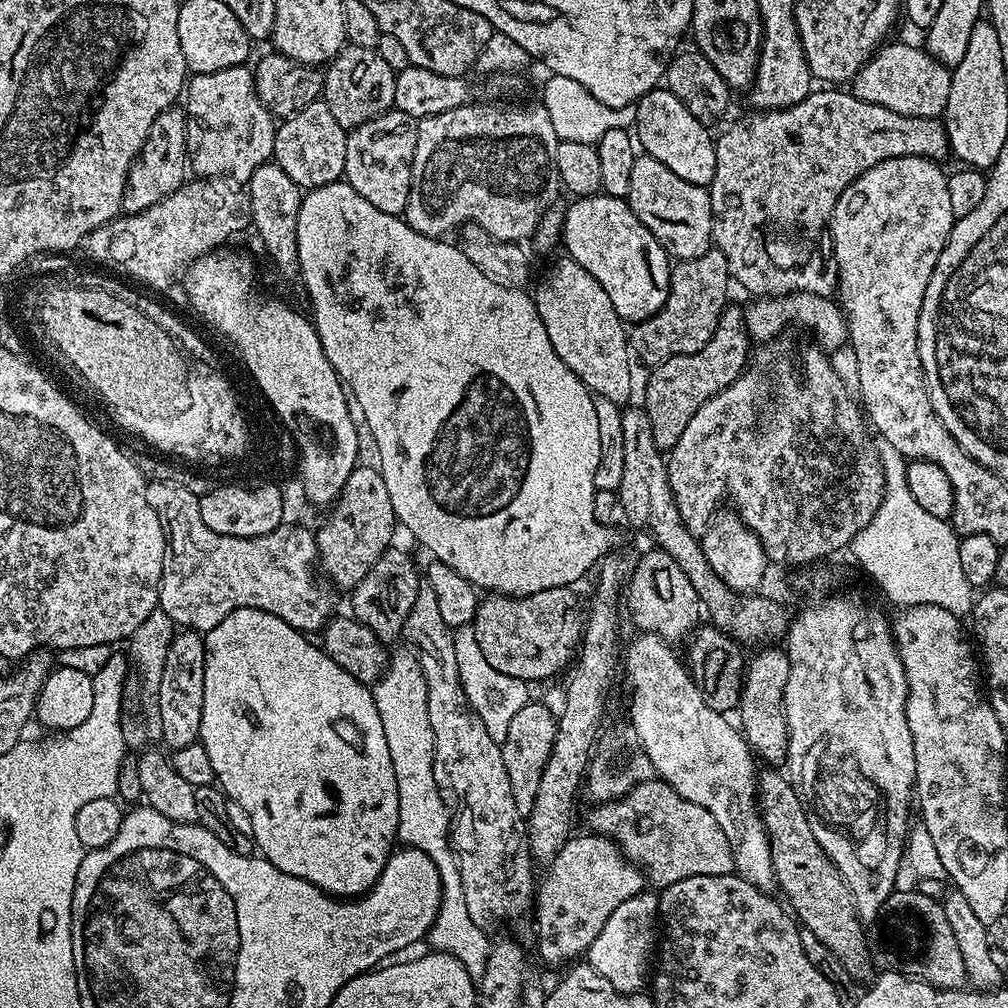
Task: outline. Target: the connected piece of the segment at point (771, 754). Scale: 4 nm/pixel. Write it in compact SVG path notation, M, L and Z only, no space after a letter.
M764 646L756 657L749 659L744 674L744 693L740 695L739 727L749 748L765 765L780 766L788 759L788 726L784 713L784 687L788 677L788 654L776 646Z

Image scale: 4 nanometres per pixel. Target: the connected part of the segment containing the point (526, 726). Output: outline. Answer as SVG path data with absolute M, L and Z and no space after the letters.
M535 702L526 703L522 706L522 710L518 710L518 714L514 714L514 719L511 720L509 728L506 729L506 738L500 744L502 762L506 766L506 778L510 778L510 794L514 794L514 806L518 806L518 814L522 817L527 818L534 810L534 800L538 798L543 770L550 758L550 750L554 746L557 723L557 713L551 712L546 705L535 704Z

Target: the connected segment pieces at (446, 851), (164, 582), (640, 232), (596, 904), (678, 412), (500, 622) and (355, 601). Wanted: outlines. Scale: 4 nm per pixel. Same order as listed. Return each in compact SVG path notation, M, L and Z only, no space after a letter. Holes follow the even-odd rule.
M411 651L391 653L388 661L388 667L384 670L384 675L376 681L371 689L374 702L378 706L378 714L382 718L382 730L386 734L386 746L390 746L390 758L394 761L394 774L398 782L398 798L400 799L400 825L396 831L399 843L409 848L417 848L425 852L432 860L433 868L438 870L440 881L442 882L442 902L438 914L432 923L432 929L428 931L426 937L427 943L435 951L445 952L454 958L458 958L458 962L462 962L462 966L466 966L466 970L474 978L480 978L486 970L486 962L488 961L488 953L490 951L490 939L483 932L481 925L469 918L466 910L466 898L462 894L462 878L460 871L456 865L456 853L450 843L450 829L453 817L450 812L444 809L444 804L440 801L438 785L434 774L432 773L432 727L430 726L430 718L428 717L428 687L426 686L426 678L422 674L420 664L416 661L415 655ZM412 796L416 800L420 800L420 805L415 808L412 805Z
M164 480L145 483L146 502L154 510L156 520L164 527L168 535L164 549L164 565L160 579L160 602L158 607L166 612L176 626L206 634L222 618L226 618L239 608L262 610L282 618L291 628L305 634L319 633L333 615L334 609L328 605L322 589L316 585L318 557L316 555L316 537L313 529L295 528L291 522L285 522L279 528L270 530L270 534L256 538L238 538L226 534L214 534L206 522L202 522L200 496L180 484L167 484Z
M597 194L581 196L571 202L573 204L563 213L563 247L568 247L567 255L589 271L606 290L606 295L613 302L614 310L620 315L620 319L624 322L639 322L662 310L670 290L673 265L654 234L650 234L650 230L646 230L646 226L642 226L642 222L630 210L627 199Z
M587 834L588 836L573 835L558 850L556 857L547 861L548 868L542 872L542 877L538 882L538 891L534 896L534 917L536 916L536 948L540 951L540 956L549 964L556 968L559 964L568 966L577 958L583 957L589 946L602 934L602 926L626 898L634 898L639 892L645 891L646 877L632 861L624 857L615 840L609 840L607 836L599 834Z
M725 307L722 318L710 342L702 346L694 354L682 354L661 364L655 365L648 376L648 385L644 388L642 407L650 420L650 430L653 440L661 450L670 450L682 438L682 430L686 430L690 418L705 405L706 401L714 398L726 386L730 386L746 369L748 360L748 344L750 337L748 327L744 324L745 309Z
M565 586L529 596L485 595L485 600L483 597L477 603L476 618L470 627L476 632L486 662L501 674L525 682L548 680L563 673L573 663L582 639L582 608L580 612L572 591Z
M389 546L380 555L378 562L374 562L374 566L370 566L366 578L362 578L362 582L358 582L350 592L350 596L352 596L351 615L359 624L365 624L372 630L379 640L385 642L401 639L404 623L414 606L418 587L416 572L412 569L407 554L396 547Z

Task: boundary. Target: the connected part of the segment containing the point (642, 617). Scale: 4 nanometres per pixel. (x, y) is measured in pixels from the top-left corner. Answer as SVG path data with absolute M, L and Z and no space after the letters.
M661 550L643 553L639 557L636 569L632 572L632 581L626 584L626 604L634 623L641 633L655 632L657 636L669 642L677 642L688 636L702 618L700 596L695 592L690 579L671 558L671 554Z

